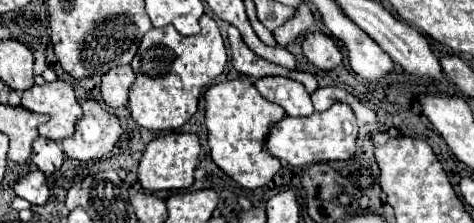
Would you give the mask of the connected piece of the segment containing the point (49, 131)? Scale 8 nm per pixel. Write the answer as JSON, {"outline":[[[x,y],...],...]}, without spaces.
{"outline":[[[62,79],[54,83],[34,85],[28,91],[24,91],[22,107],[50,117],[50,121],[38,125],[38,133],[52,141],[72,137],[74,125],[82,115],[82,107],[76,101],[72,85],[68,85]]]}

